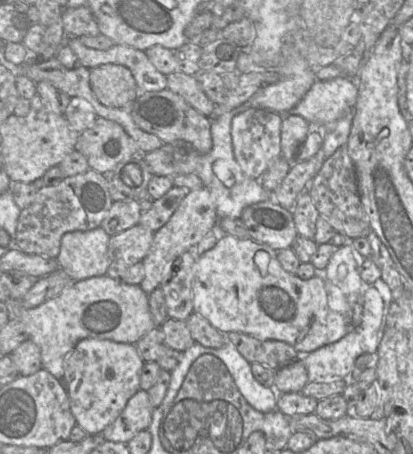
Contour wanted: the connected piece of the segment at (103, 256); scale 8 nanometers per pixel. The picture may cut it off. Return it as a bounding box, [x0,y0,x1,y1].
[57,227,110,281]

